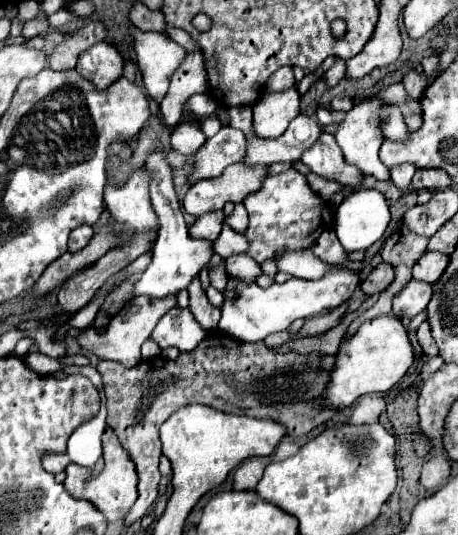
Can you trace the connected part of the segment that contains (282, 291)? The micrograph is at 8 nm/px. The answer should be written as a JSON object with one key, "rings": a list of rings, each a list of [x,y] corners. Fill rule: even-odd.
{"rings":[[[329,269],[321,279],[317,281],[305,281],[291,277],[287,283],[279,285],[273,283],[267,289],[261,289],[259,285],[241,285],[237,281],[227,283],[227,299],[223,303],[223,315],[219,321],[219,329],[245,343],[261,341],[267,335],[275,331],[285,331],[295,319],[309,319],[319,315],[321,311],[329,311],[351,299],[355,287],[359,285],[359,275],[349,269]]]}

